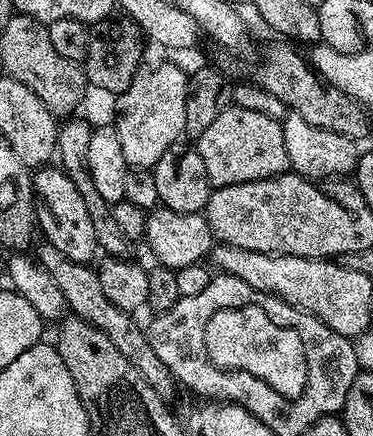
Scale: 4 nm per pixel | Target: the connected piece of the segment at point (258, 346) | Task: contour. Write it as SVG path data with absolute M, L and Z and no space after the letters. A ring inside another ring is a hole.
M255 305L245 315L237 309L225 308L224 315L215 314L207 325L216 336L223 335L221 346L226 351L234 353L236 349L239 350L236 359L245 367L251 368L251 373L255 371L255 376L265 381L265 385L277 389L277 393L287 399L299 398L306 385L306 359L299 332L282 323L274 323L259 305Z

